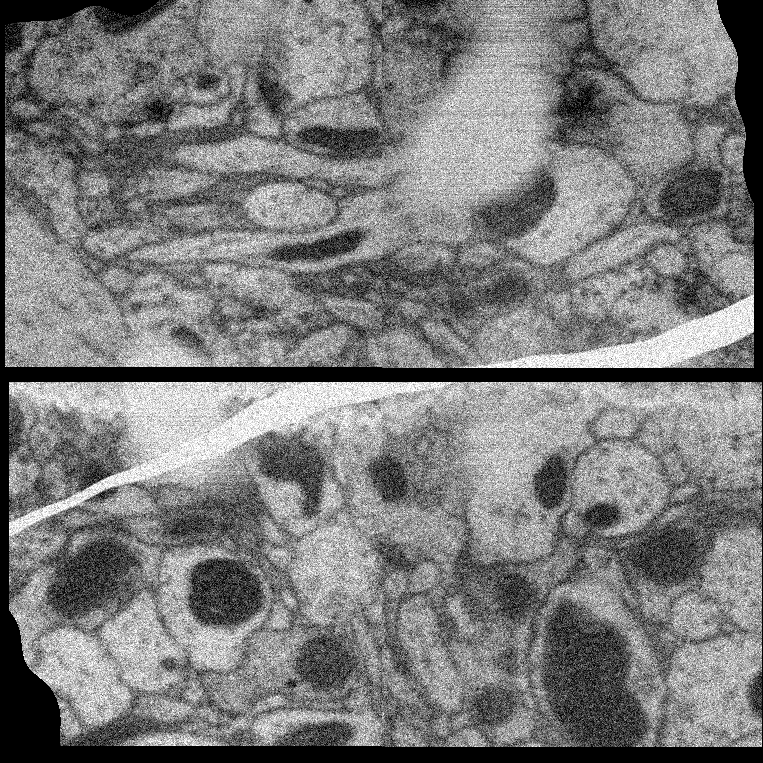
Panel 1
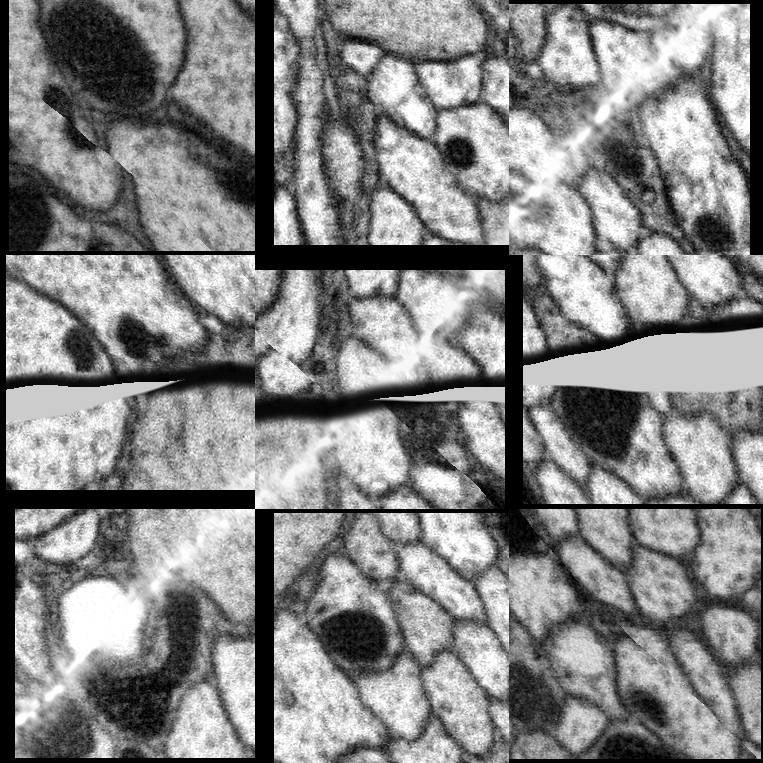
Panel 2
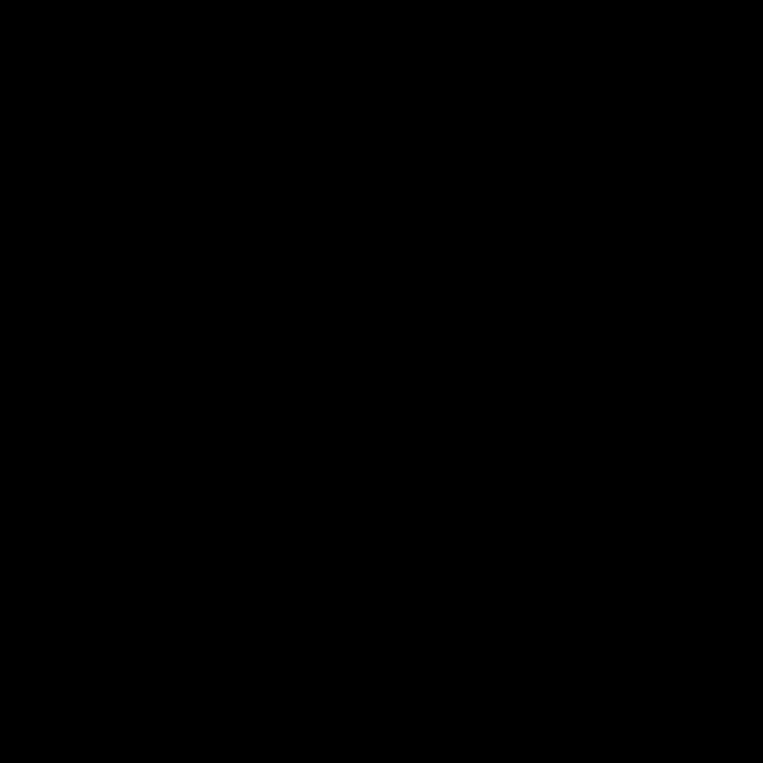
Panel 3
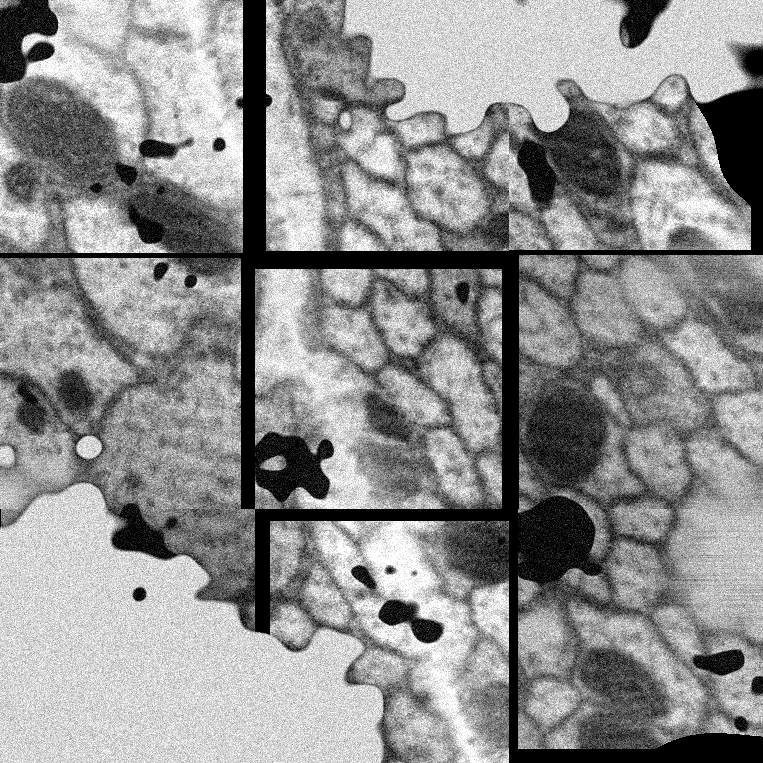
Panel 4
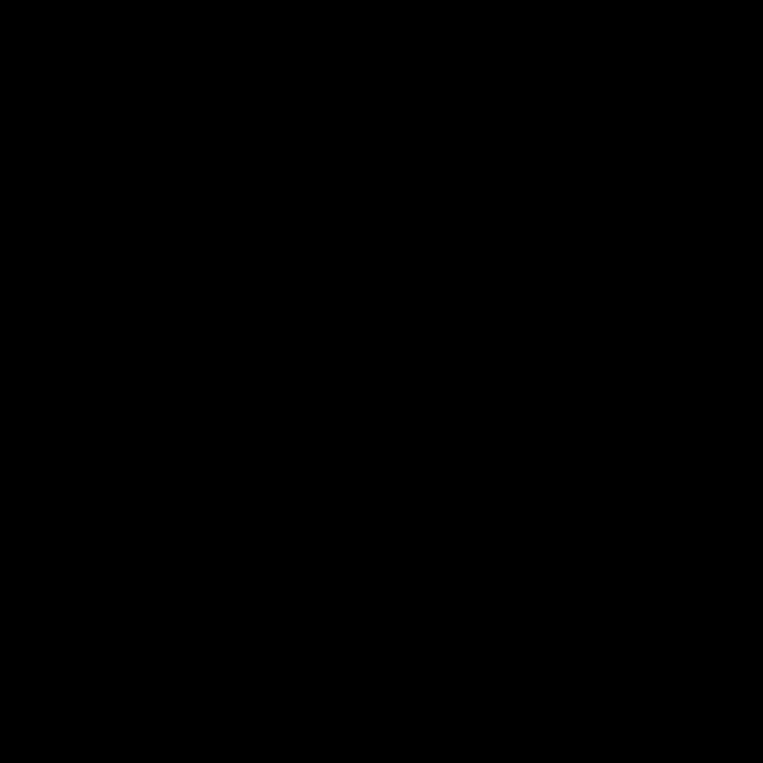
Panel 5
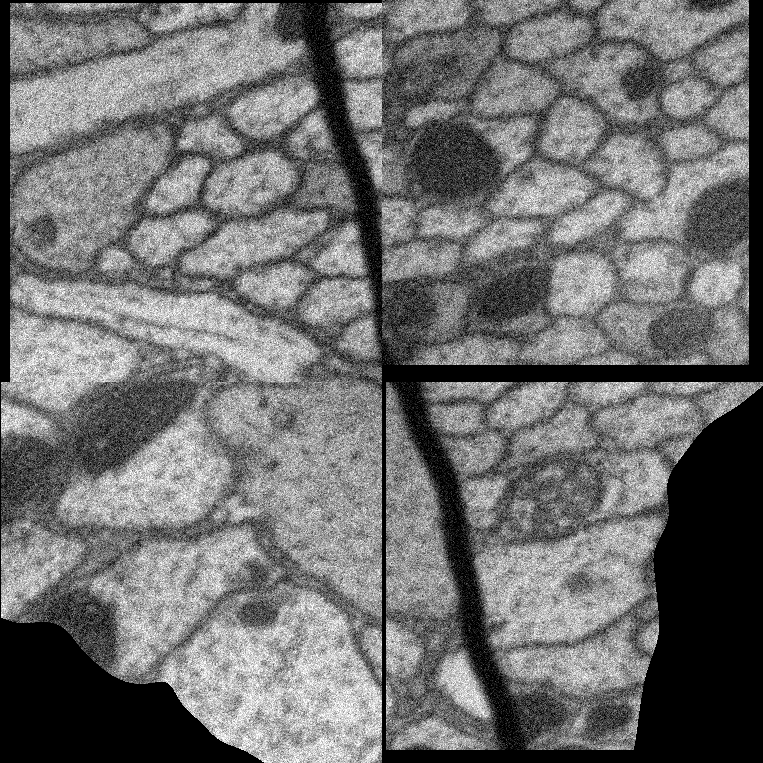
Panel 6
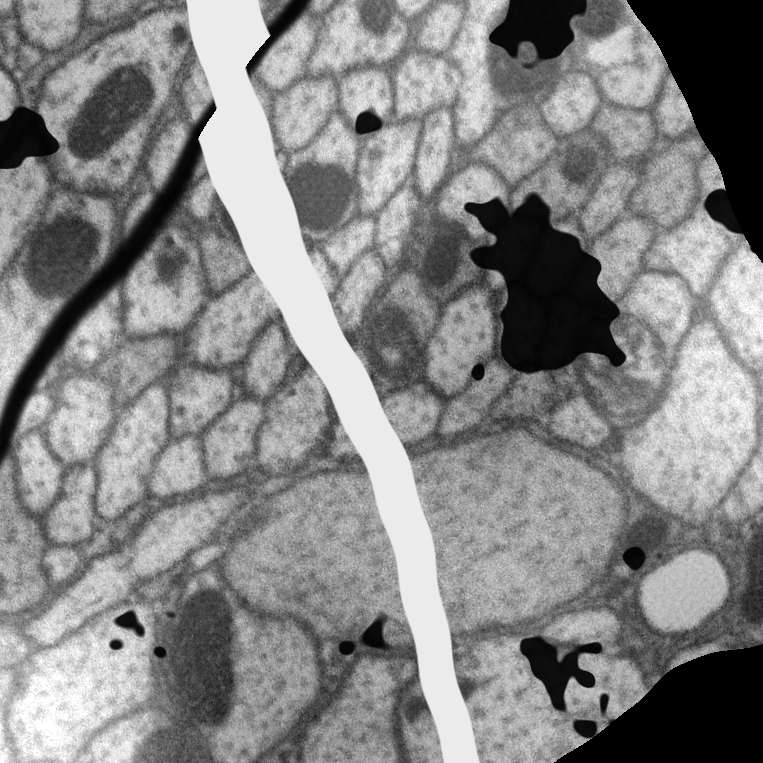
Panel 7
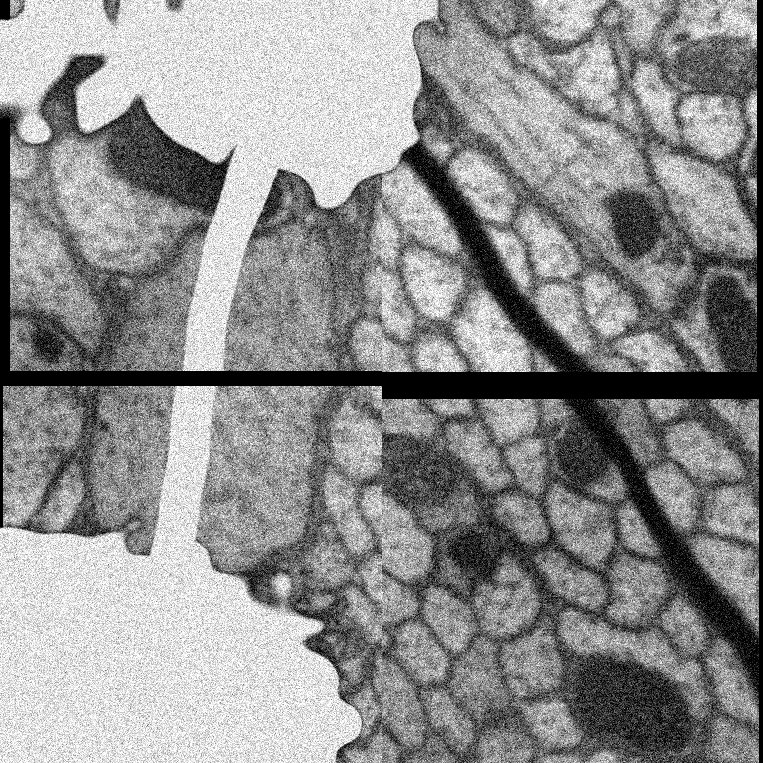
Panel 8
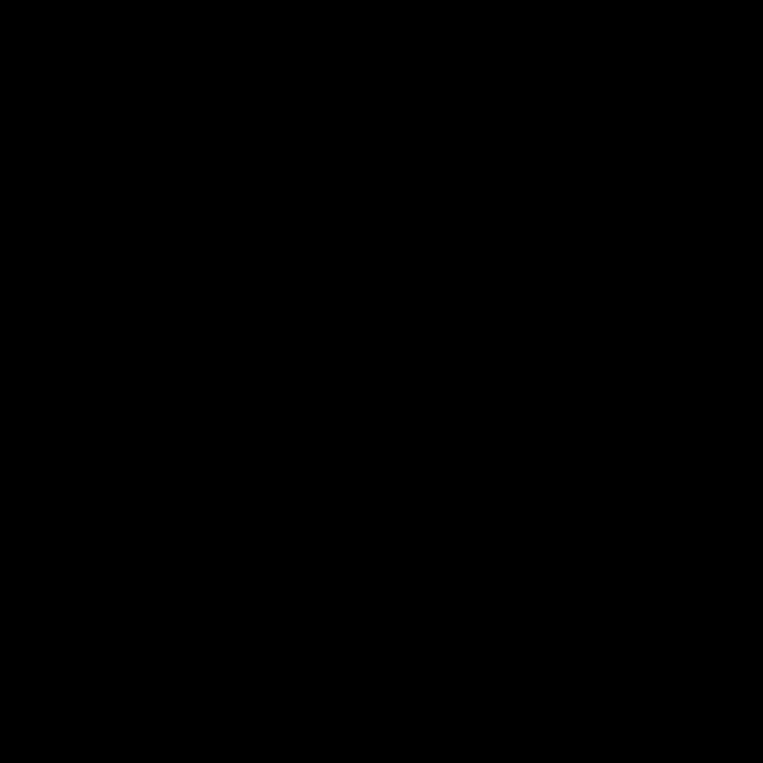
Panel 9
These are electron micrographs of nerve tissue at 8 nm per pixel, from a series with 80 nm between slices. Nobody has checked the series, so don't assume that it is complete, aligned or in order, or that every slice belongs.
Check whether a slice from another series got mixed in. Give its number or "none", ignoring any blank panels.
1

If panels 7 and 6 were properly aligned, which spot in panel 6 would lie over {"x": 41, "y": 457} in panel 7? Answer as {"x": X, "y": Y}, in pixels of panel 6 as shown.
{"x": 183, "y": 185}

